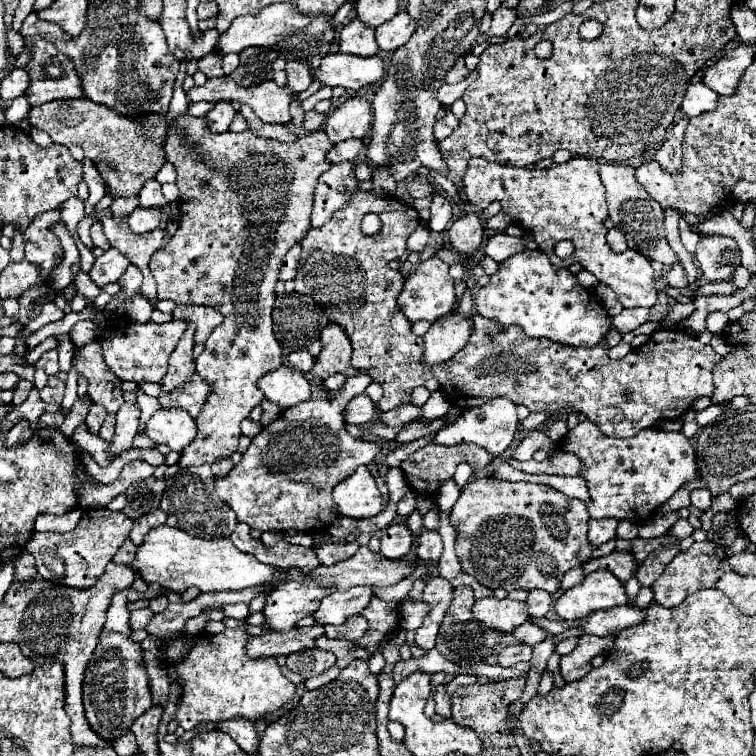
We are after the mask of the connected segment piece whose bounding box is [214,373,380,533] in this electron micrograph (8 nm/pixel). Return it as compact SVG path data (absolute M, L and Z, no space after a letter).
M368 373L346 377L334 399L308 399L296 407L284 409L278 419L252 439L252 445L242 455L242 461L228 477L218 479L214 485L216 493L238 515L238 521L248 523L258 531L278 533L290 529L314 533L316 527L320 533L330 527L330 523L338 517L338 509L332 501L334 485L350 477L360 465L368 465L380 455L378 443L354 439L346 431L342 415L346 403L364 393L370 383L372 379Z

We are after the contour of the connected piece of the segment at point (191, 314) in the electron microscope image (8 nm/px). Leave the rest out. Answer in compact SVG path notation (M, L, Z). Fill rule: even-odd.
M176 305L172 311L174 319L184 319L192 321L196 325L196 343L206 343L214 327L222 323L222 315L214 307L204 307L204 305Z

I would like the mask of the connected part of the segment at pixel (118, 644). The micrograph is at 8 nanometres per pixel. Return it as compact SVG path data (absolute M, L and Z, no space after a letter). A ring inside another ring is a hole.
M118 591L112 597L110 611L106 615L106 625L100 637L100 643L94 651L94 657L86 669L84 679L84 711L90 727L94 733L106 741L116 741L130 731L130 725L150 709L152 693L148 687L146 669L142 665L142 647L128 639L130 625L128 615L130 611L126 601L128 591Z

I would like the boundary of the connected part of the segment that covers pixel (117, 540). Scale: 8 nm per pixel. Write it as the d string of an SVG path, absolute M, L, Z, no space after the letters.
M88 509L76 529L68 533L32 533L26 545L28 553L34 553L36 567L42 579L54 581L64 587L90 589L96 585L98 577L104 573L106 565L112 561L118 547L124 543L134 521L124 513L114 513L110 509Z

